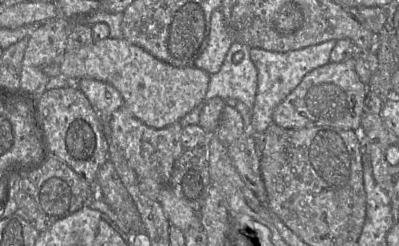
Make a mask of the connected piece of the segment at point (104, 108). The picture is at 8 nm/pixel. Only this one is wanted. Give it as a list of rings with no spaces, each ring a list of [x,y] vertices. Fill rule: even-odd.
[[[60,74],[49,78],[45,85],[45,92],[61,87],[78,87],[102,119],[108,119],[114,111],[124,105],[120,92],[111,84],[100,80],[91,78],[75,80]]]

